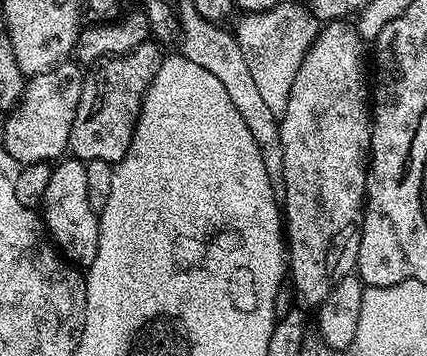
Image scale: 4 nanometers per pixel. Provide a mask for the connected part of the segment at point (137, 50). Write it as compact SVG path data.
M152 40L144 41L123 55L105 57L84 74L79 107L75 111L75 123L71 123L69 136L68 152L76 160L103 159L116 163L123 159L137 126L137 116L141 114L141 100L163 60L163 53L156 47Z

